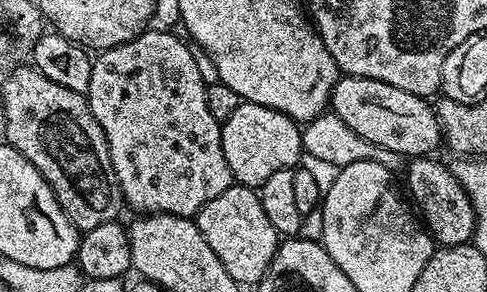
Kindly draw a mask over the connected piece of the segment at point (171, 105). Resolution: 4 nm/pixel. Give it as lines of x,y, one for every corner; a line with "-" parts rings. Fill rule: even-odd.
148,28
125,44
102,51
91,63
93,76
89,76
85,97
101,124
124,203
135,212
195,218
209,200
217,200
231,187
233,179
221,148
221,123
209,112
208,85
198,71
196,51
177,35
155,29

